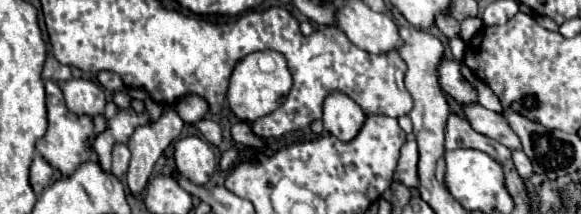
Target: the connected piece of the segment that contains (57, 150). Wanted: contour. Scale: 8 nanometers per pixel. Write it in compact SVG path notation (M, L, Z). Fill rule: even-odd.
M45 80L45 90L47 90L49 128L47 128L47 134L35 144L35 148L39 154L43 154L43 158L47 158L47 162L59 168L63 176L69 176L79 164L87 162L91 156L91 148L87 144L89 144L89 138L93 136L93 120L81 118L77 114L71 114L71 110L67 110L63 102L63 92L55 84L55 80Z

